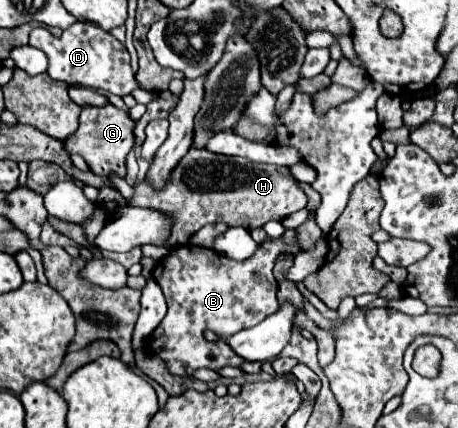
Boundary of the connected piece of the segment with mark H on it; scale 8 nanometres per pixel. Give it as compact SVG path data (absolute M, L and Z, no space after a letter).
M191 149L173 171L163 191L153 191L145 181L135 187L131 201L137 207L151 207L173 217L167 247L181 247L197 229L223 221L227 227L243 227L247 231L263 227L271 220L283 221L291 213L305 209L307 195L287 167L261 165L243 157L225 157L207 149Z

